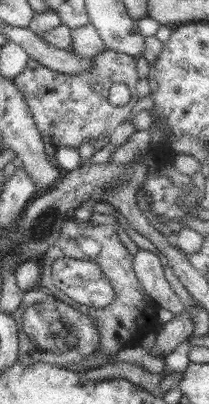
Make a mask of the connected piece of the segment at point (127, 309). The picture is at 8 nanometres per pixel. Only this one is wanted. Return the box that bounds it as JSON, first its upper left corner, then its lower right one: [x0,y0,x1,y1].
[38,216,159,368]

